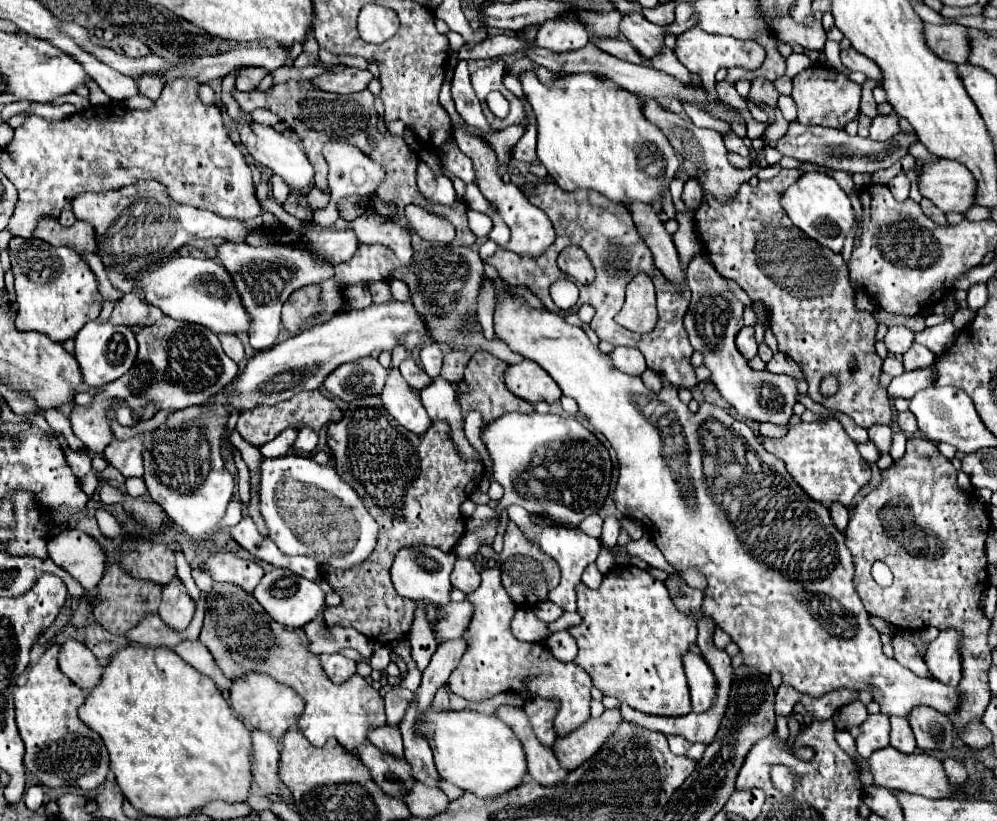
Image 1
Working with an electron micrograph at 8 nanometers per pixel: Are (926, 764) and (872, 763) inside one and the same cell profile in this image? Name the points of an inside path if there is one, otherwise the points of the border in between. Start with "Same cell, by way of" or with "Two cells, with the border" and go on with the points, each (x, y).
Same cell, by way of (899, 765)

